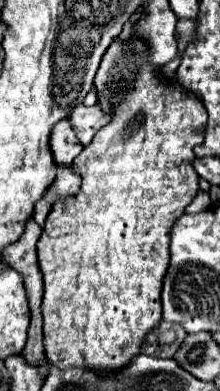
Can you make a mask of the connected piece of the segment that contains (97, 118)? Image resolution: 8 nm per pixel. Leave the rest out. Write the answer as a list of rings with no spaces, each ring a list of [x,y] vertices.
[[[99,104],[87,108],[87,106],[75,106],[69,114],[69,122],[73,124],[73,130],[83,146],[87,146],[97,130],[101,130],[111,120],[109,114],[103,114]]]

